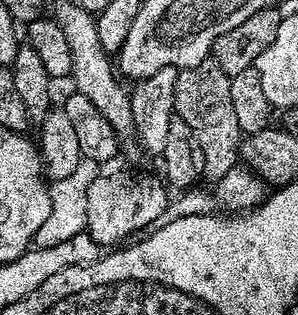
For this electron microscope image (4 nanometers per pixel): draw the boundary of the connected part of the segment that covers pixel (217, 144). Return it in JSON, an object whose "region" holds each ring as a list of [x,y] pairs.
{"region":[[[214,61],[199,63],[197,67],[185,70],[182,75],[182,82],[176,89],[175,110],[182,113],[183,119],[192,126],[195,135],[196,146],[202,156],[202,167],[212,174],[213,180],[221,179],[229,174],[230,169],[238,163],[242,132],[238,125],[238,117],[234,115],[234,101],[230,101],[231,78]]]}

